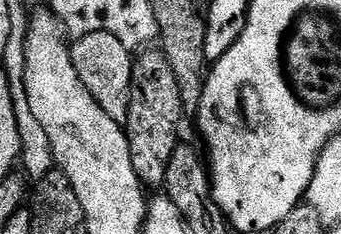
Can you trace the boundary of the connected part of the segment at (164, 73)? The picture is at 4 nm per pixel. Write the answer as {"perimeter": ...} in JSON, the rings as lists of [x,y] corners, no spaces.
{"perimeter":[[[146,51],[139,57],[133,62],[131,71],[130,110],[124,128],[138,180],[146,187],[162,187],[166,184],[168,159],[180,143],[178,124],[184,118],[180,87],[176,87],[176,75],[172,75],[172,67],[168,67],[161,52]]]}

